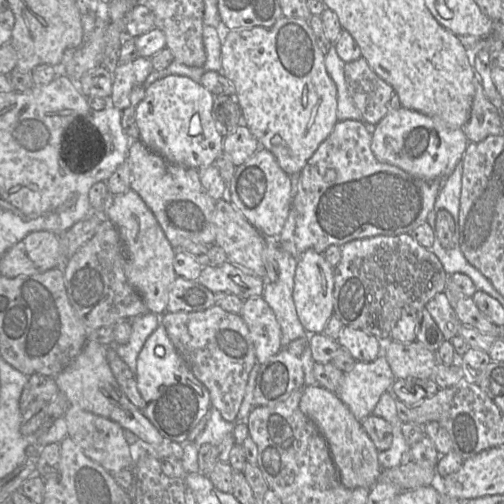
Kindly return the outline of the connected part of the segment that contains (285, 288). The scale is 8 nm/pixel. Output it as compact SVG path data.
M276 250L277 278L265 284L262 296L273 310L281 329L282 348L298 339L307 339L309 333L302 326L293 301L295 270L298 264L285 251Z

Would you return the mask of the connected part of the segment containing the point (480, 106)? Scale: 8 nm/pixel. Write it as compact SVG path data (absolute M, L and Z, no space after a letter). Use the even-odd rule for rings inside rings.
M474 77L475 94L471 114L462 131L469 143L479 143L488 136L502 135L501 118L495 106L486 98L482 86Z

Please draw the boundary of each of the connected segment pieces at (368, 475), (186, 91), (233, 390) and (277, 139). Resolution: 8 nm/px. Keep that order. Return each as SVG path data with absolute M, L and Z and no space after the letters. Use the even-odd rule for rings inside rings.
M317 384L304 387L302 392L300 409L316 424L324 437L342 484L350 489L358 487L371 489L379 480L382 468L378 461L379 451L359 421L341 401L336 392L325 389Z
M169 75L153 82L145 90L144 98L136 108L136 124L139 139L151 150L175 164L200 170L214 164L223 153L223 140L217 129L212 115L215 96L201 83L186 76Z
M210 308L197 312L180 311L176 313L164 313L160 317L160 324L163 325L166 329L171 343L173 344L174 348L181 356L185 364L188 366L194 377L208 390L212 407L216 408L220 412L223 419L225 419L226 421L234 421L245 397L249 374L252 368L255 366L254 343L244 321L241 320L241 318L226 317L224 314L219 313L216 309Z
M282 15L281 18L279 18L271 27L256 26L252 28L235 29L229 30L227 33L223 34L221 72L234 84L235 96L237 97L242 110L243 122L259 141L260 148L265 148L270 151L275 156L280 167L290 176L292 174L299 173L303 169L319 145L330 135L329 129L336 121L335 112L337 109L337 88L326 71L324 59L325 55L318 44L317 38L309 24L309 21L300 18L288 18Z

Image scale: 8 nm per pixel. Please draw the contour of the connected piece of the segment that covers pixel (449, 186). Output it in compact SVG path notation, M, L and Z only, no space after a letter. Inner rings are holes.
M459 162L454 171L442 181L434 207L427 216L426 222L433 230L435 229L436 215L438 211L443 209L447 210L453 216L455 224L457 223L460 206L461 182L462 165L461 162Z

